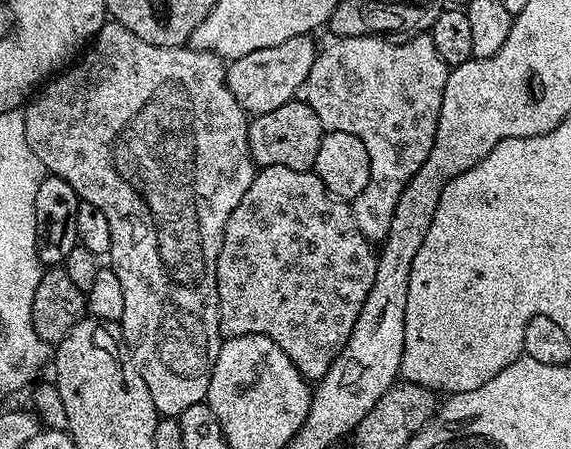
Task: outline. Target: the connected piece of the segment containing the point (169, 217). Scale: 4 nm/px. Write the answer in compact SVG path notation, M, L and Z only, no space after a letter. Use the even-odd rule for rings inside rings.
M111 20L105 21L83 57L75 64L69 65L63 72L57 73L39 91L39 94L33 97L22 110L26 144L30 144L30 152L38 156L38 160L44 165L48 174L66 180L66 184L74 188L81 202L94 204L94 208L100 209L106 215L106 220L110 220L110 240L112 241L110 268L122 284L123 307L118 325L120 331L124 333L124 343L128 345L128 351L142 380L146 380L146 388L150 391L150 400L154 400L157 415L179 419L180 414L186 412L186 408L190 408L190 404L198 404L207 399L210 376L214 372L214 360L218 360L222 341L218 316L218 280L216 279L218 252L222 248L226 220L230 220L230 212L234 212L238 200L246 196L246 188L250 188L258 169L252 160L248 143L250 115L242 108L242 104L238 104L238 100L234 100L230 92L225 59L210 52L193 50L187 44L182 46L146 44L146 40L134 36L130 28Z

